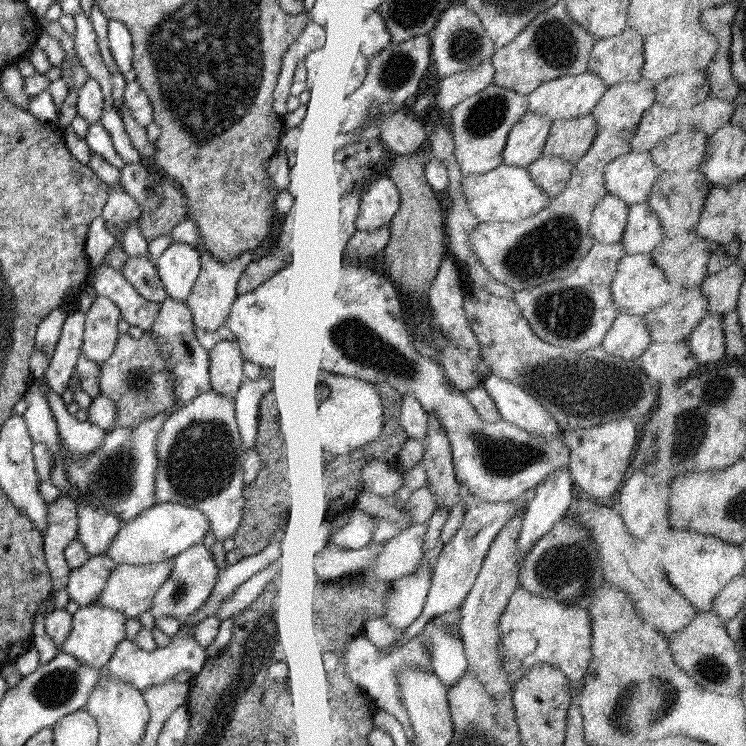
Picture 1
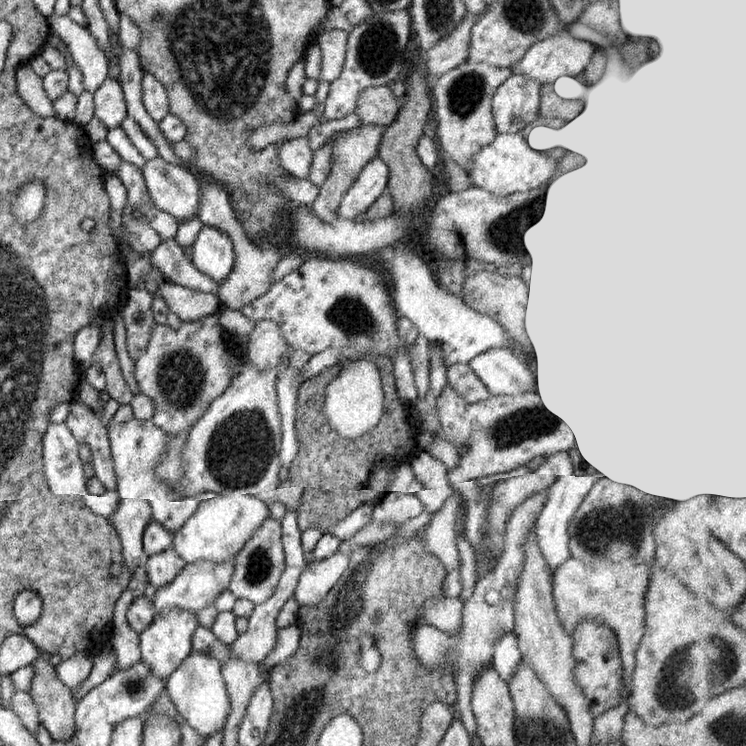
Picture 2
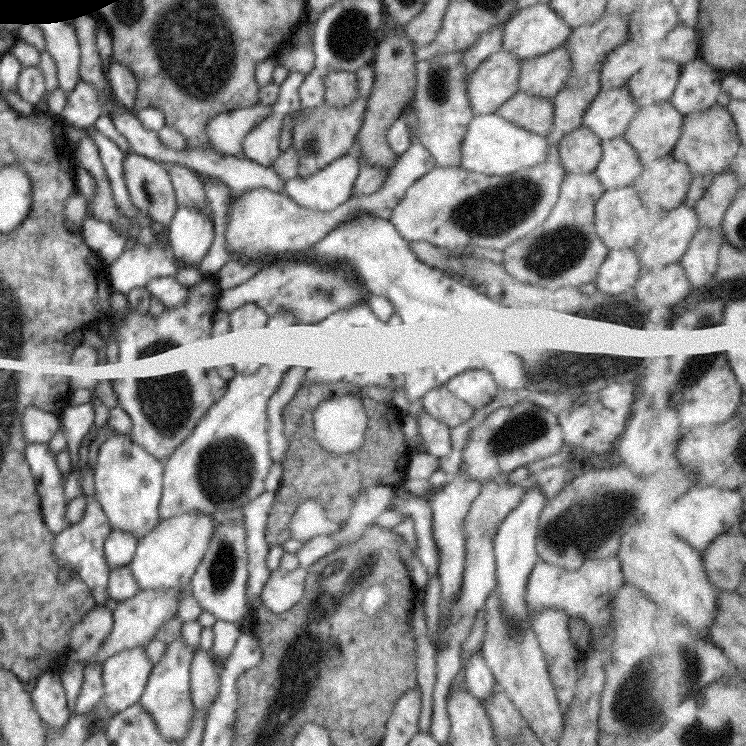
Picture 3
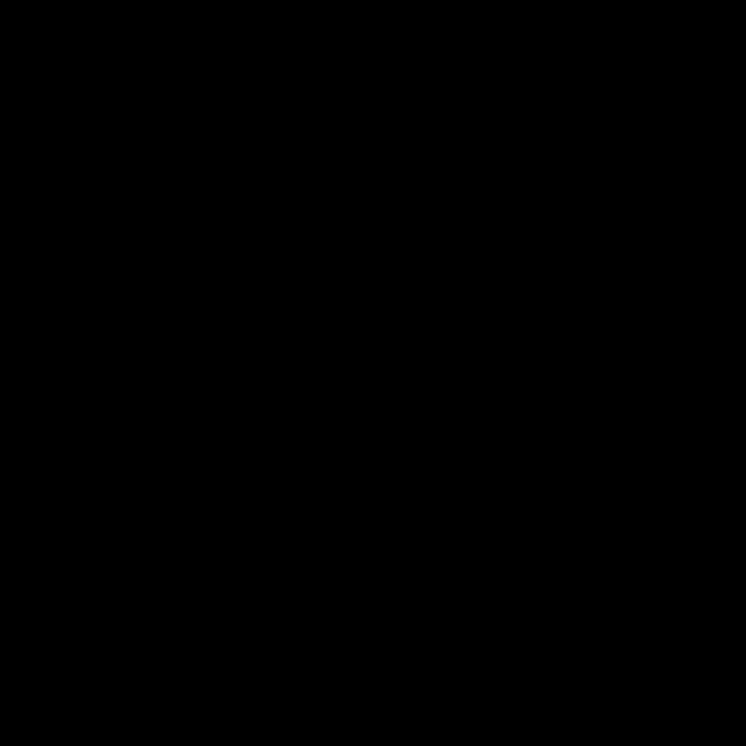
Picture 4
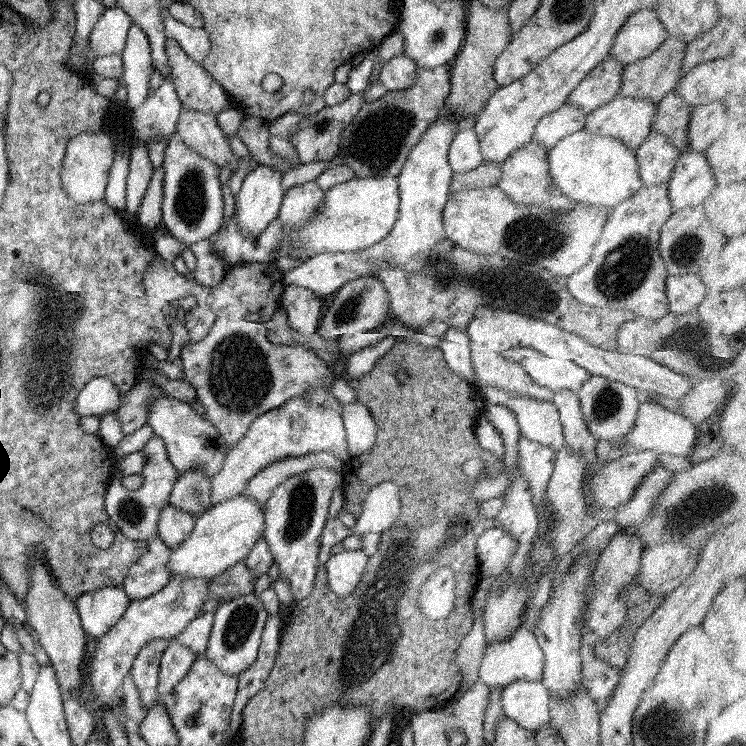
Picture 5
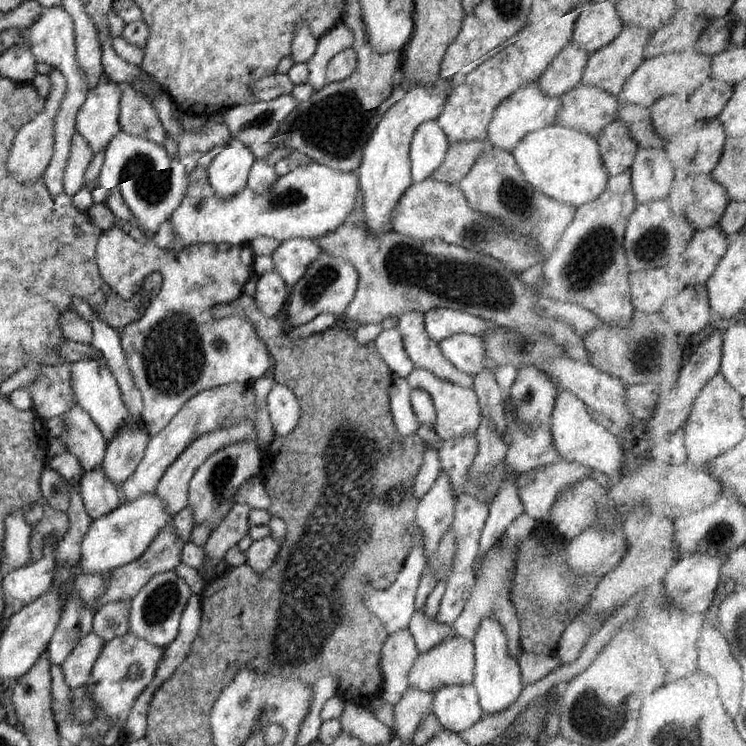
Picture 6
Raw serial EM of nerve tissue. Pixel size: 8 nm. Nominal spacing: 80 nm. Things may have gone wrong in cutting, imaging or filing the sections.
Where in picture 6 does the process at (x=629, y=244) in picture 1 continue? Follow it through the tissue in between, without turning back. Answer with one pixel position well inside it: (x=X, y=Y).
(x=652, y=176)

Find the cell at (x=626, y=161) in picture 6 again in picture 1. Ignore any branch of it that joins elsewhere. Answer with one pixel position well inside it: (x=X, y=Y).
(x=608, y=222)

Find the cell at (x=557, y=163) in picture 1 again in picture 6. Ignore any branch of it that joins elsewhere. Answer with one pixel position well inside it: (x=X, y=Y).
(x=586, y=108)

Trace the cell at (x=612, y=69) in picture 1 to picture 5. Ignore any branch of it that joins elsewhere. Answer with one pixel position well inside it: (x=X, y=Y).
(x=691, y=11)

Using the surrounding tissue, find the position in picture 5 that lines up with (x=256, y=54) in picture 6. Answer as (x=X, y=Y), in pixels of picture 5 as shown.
(x=315, y=58)

